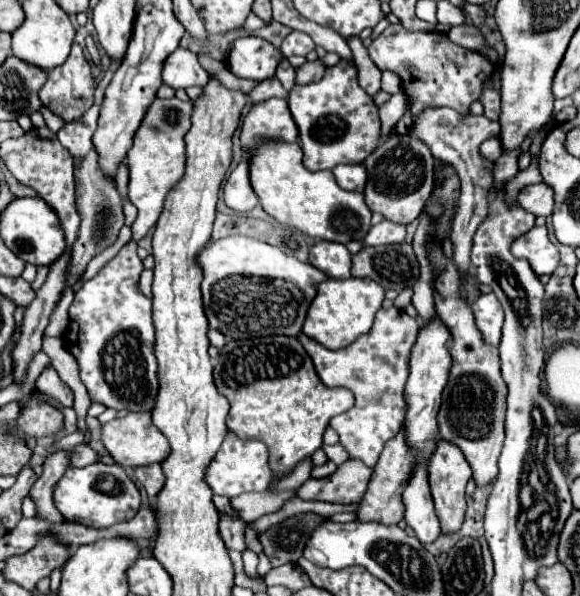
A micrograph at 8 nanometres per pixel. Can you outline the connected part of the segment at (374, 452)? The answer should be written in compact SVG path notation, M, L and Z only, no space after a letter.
M389 307L389 309L377 311L375 323L373 323L373 329L369 331L369 335L361 335L357 341L353 341L345 349L331 351L331 349L325 349L323 345L319 345L317 341L313 341L305 335L299 335L305 351L309 353L309 357L315 363L315 369L317 369L317 375L321 377L321 381L329 387L345 387L345 389L353 391L355 405L349 411L333 417L331 427L339 433L339 441L349 451L349 457L361 459L369 467L375 467L375 463L383 451L383 445L401 429L401 419L405 419L405 383L407 383L407 375L409 375L409 353L415 343L417 331L419 331L417 319L409 317L405 311L401 311L397 307Z

